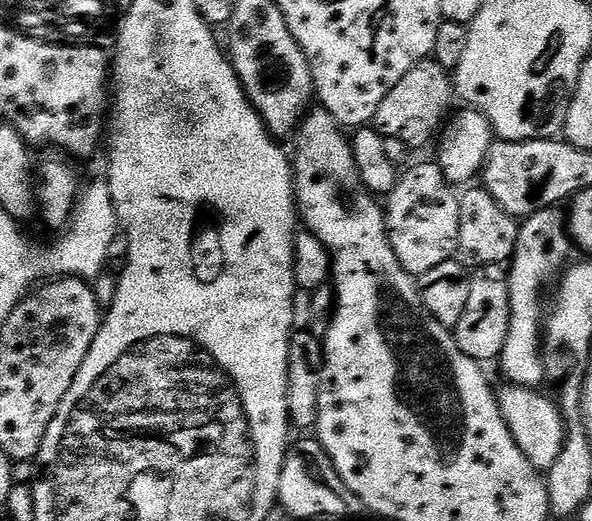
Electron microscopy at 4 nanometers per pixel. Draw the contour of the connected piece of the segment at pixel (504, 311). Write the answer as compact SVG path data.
M503 265L478 266L471 271L470 297L462 320L458 320L454 337L458 348L481 364L495 363L506 344L506 332L510 332L510 288L508 272Z

